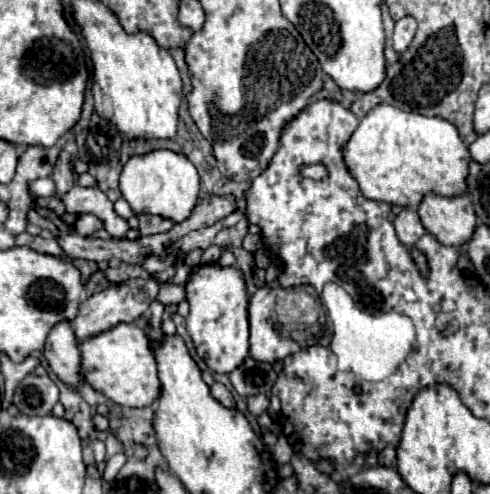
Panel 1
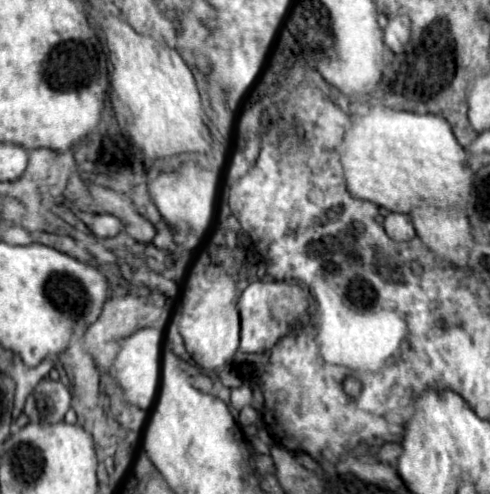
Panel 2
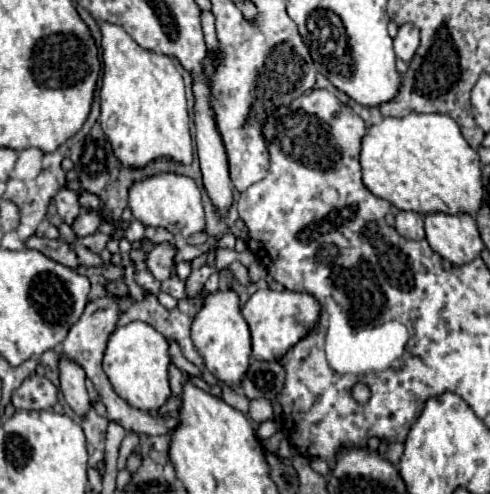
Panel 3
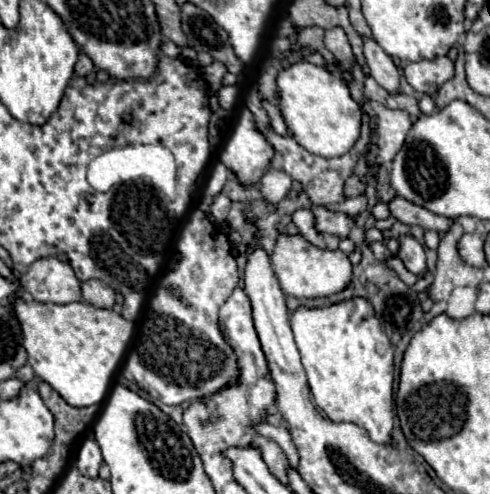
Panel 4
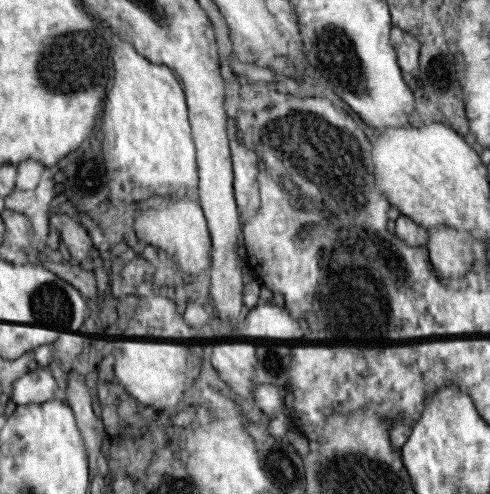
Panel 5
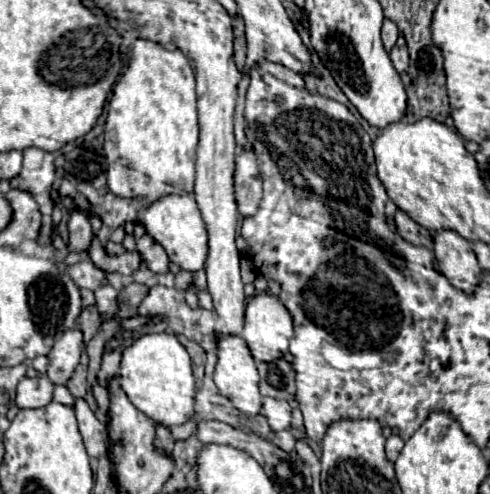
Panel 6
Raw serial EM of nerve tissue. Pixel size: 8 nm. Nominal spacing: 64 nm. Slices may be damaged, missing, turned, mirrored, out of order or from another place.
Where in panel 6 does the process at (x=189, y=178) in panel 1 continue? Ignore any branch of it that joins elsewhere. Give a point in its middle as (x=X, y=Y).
(x=175, y=223)

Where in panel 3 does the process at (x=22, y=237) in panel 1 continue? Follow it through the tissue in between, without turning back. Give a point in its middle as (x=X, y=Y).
(x=59, y=251)

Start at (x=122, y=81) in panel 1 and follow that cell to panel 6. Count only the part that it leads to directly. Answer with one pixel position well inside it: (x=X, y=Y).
(x=150, y=141)

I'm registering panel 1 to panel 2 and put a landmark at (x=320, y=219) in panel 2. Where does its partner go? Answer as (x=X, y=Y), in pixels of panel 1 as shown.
(x=334, y=220)

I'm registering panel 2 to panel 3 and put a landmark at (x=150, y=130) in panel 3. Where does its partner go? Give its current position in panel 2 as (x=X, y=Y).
(x=172, y=131)

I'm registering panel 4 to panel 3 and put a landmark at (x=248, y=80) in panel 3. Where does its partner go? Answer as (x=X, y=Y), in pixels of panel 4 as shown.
(x=248, y=407)

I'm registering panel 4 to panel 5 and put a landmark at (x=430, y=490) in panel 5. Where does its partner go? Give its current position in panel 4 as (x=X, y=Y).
(x=42, y=19)

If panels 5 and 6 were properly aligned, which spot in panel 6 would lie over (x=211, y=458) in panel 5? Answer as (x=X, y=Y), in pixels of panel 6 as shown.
(x=213, y=469)

